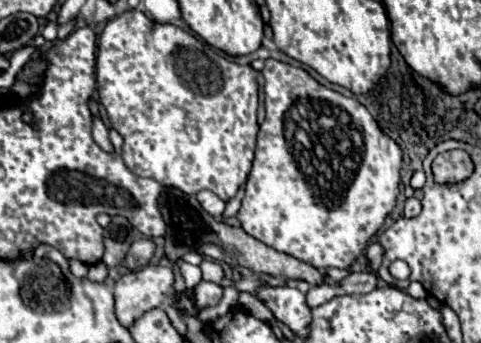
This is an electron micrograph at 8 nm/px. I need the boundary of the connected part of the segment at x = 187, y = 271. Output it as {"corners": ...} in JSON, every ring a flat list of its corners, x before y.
{"corners":[[181,258,177,260,177,265,186,284,186,291,192,292,192,289,202,280,202,272,199,266,184,262]]}

